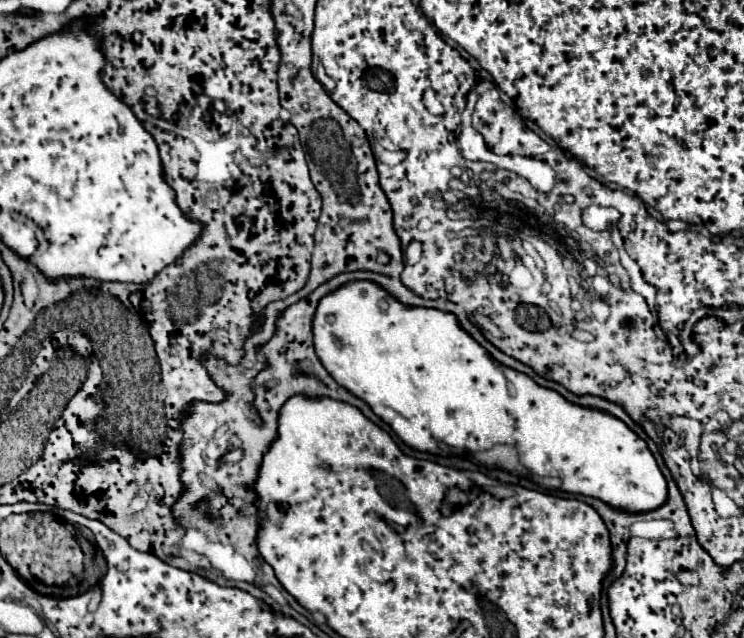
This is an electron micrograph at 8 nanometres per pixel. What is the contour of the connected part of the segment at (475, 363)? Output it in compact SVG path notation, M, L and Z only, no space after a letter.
M351 281L321 299L313 319L313 335L317 357L331 377L365 401L405 445L417 451L441 457L469 457L497 443L509 443L517 447L519 461L529 469L529 477L543 489L597 497L627 513L649 513L667 501L667 481L653 453L623 421L605 411L569 403L557 391L537 385L525 373L501 367L459 327L451 313L405 307L371 281Z

